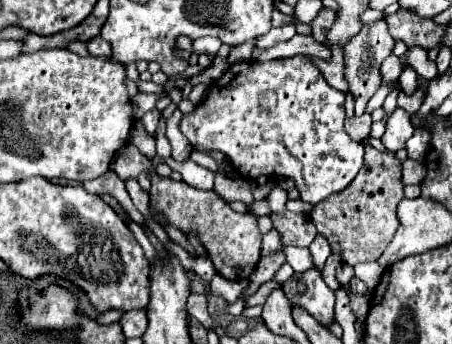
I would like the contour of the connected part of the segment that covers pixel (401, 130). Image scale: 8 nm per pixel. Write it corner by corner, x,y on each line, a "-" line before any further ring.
398,107
386,123
386,133
382,135
382,143
386,145
388,151
396,153
398,149
404,149
404,143
412,137
412,133
414,133
414,127
410,123
410,113

